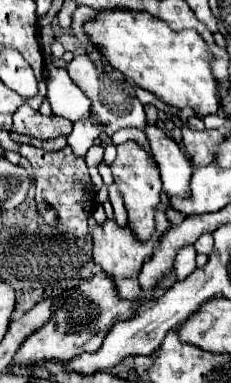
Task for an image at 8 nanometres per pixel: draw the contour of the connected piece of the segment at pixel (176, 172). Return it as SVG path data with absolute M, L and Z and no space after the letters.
M145 105L145 113L149 119L149 129L147 139L151 145L151 153L153 159L159 165L161 171L161 181L163 181L163 191L167 193L167 197L185 197L189 199L191 189L189 189L189 179L191 179L191 163L187 161L187 157L181 153L179 145L161 135L163 131L155 129L155 121L157 121L157 109L153 105Z

